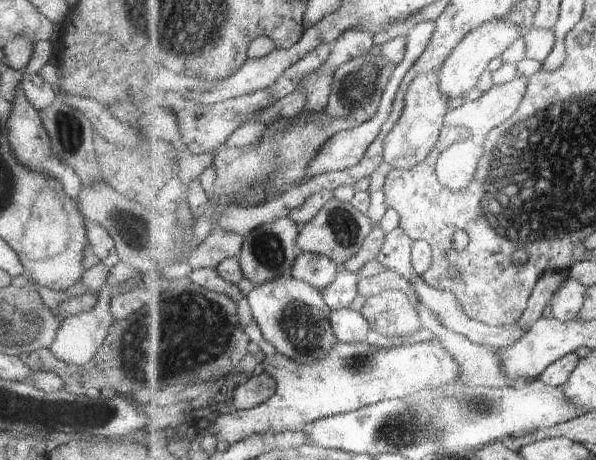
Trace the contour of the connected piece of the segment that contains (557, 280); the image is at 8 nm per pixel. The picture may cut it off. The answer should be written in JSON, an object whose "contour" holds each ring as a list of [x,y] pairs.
{"contour":[[[548,271],[538,282],[526,313],[520,317],[519,328],[526,327],[528,331],[544,315],[546,305],[552,304],[556,294],[570,278],[570,271]]]}

